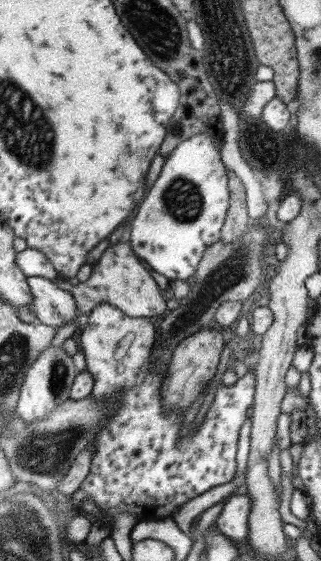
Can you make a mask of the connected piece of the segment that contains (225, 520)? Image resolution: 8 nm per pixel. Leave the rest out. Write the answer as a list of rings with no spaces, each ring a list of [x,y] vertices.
[[[233,494],[225,502],[216,525],[228,535],[228,539],[242,541],[250,535],[250,517],[252,515],[252,499],[250,495]]]

